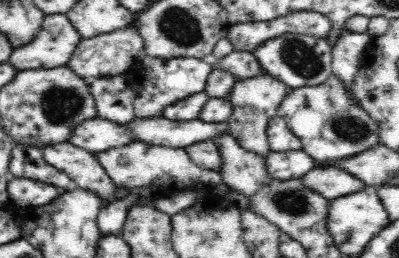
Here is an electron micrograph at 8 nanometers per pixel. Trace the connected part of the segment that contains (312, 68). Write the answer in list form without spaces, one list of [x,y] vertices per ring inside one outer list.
[[[286,33],[274,39],[264,41],[252,52],[264,73],[284,82],[289,88],[314,87],[324,83],[332,74],[332,52],[327,38],[320,38],[300,33]]]

